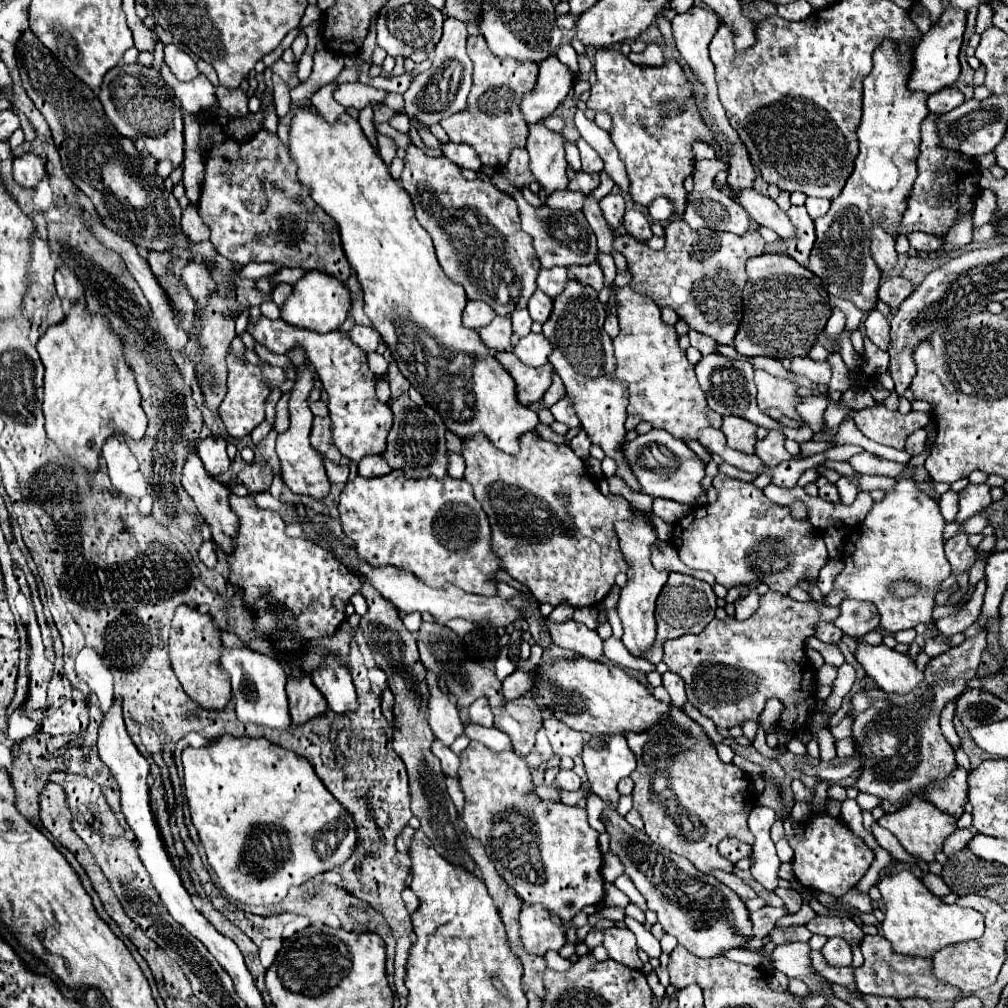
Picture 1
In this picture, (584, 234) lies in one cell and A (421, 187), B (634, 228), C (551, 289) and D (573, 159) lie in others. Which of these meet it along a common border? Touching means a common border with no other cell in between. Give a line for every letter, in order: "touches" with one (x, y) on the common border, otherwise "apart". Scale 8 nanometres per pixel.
A: touches (528, 236)
B: apart
C: touches (554, 267)
D: apart

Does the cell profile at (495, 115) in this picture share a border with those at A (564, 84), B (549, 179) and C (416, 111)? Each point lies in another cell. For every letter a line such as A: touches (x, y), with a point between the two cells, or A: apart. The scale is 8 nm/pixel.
A: touches (523, 96)
B: touches (527, 135)
C: touches (471, 84)

